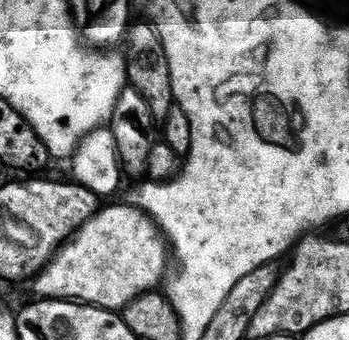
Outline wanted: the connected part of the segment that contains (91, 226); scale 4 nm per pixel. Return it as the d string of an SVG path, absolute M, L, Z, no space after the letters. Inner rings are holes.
M103 206L94 218L87 221L77 235L58 252L53 262L33 280L35 293L42 295L38 297L46 301L61 299L71 303L87 303L90 307L103 307L106 311L122 313L127 305L135 303L141 295L157 292L166 275L166 266L172 263L168 240L162 228L141 206L131 206Z

